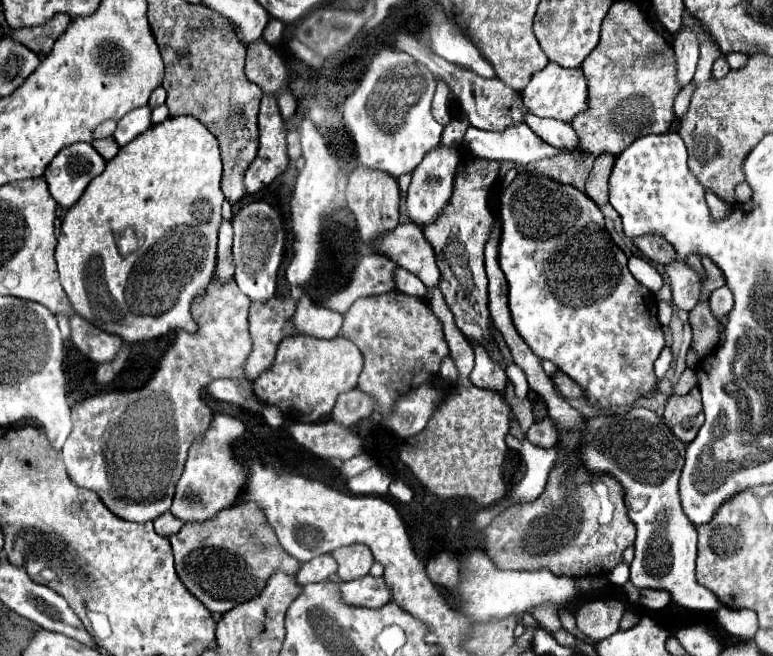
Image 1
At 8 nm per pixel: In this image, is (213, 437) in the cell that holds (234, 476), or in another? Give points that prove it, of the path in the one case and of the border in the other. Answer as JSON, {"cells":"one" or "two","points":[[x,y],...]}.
{"cells":"one","points":[[219,462]]}

